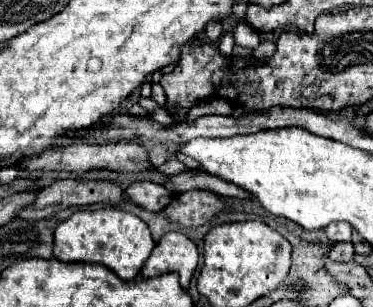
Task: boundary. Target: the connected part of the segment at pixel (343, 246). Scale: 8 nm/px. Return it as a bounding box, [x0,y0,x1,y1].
[329,243,353,263]

